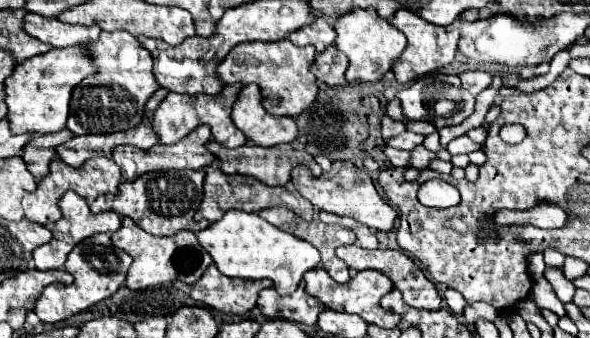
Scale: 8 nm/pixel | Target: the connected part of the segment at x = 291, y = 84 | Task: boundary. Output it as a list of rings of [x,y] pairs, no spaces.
[[[279,40],[275,44],[269,42],[243,42],[235,46],[217,68],[219,78],[225,84],[251,84],[255,82],[263,92],[263,106],[273,116],[299,116],[317,100],[317,78],[309,70],[309,62],[305,58],[305,48],[291,44],[291,40]]]

